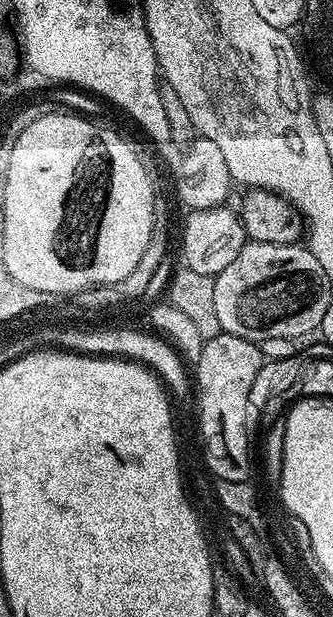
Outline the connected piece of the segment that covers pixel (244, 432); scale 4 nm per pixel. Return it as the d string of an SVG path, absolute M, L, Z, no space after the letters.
M225 333L205 342L206 354L202 356L202 367L196 371L196 377L202 380L203 422L211 466L220 475L226 475L226 479L240 479L246 474L245 440L252 433L246 427L252 414L249 393L264 364L262 348L244 337Z

